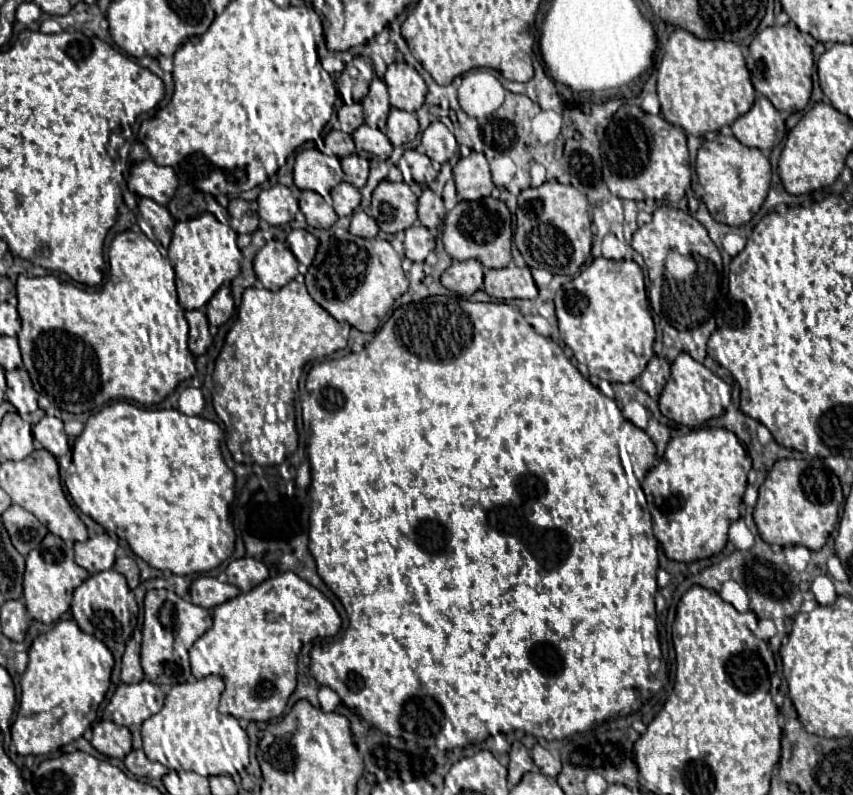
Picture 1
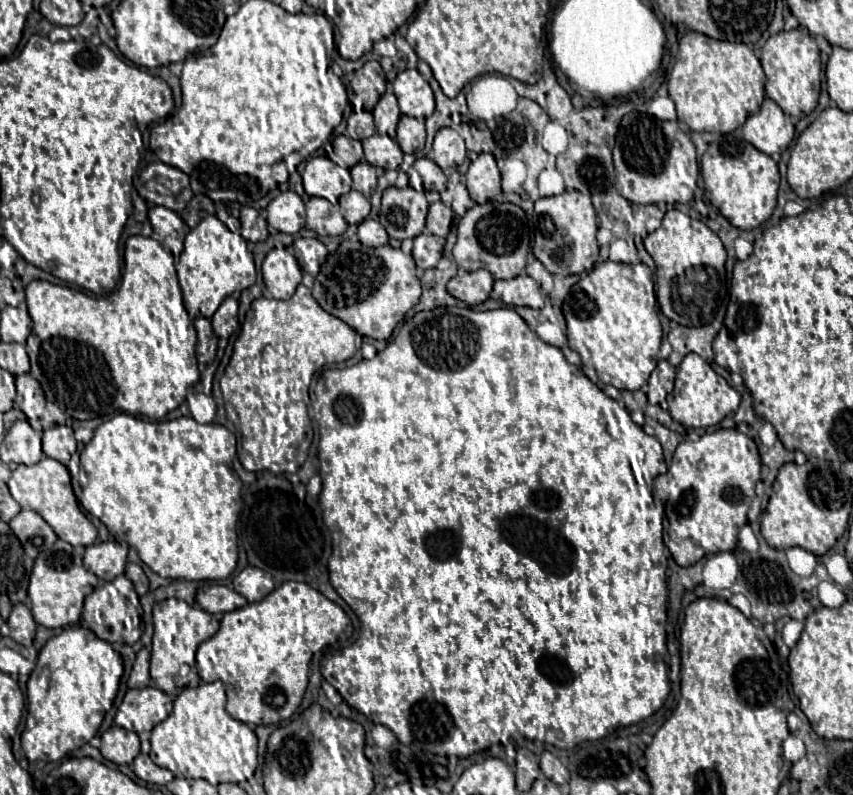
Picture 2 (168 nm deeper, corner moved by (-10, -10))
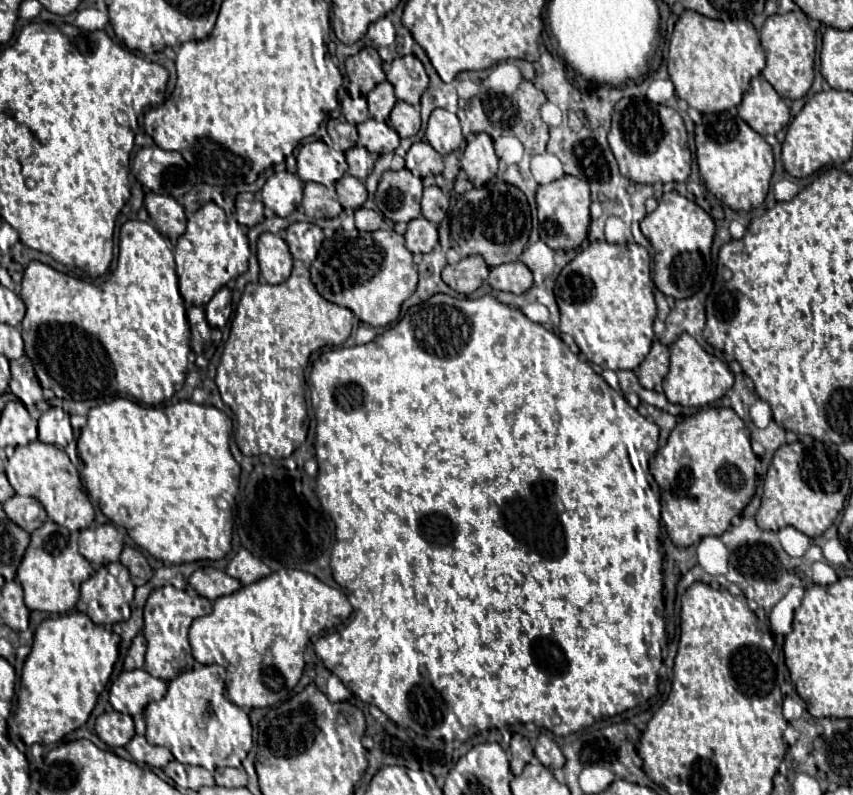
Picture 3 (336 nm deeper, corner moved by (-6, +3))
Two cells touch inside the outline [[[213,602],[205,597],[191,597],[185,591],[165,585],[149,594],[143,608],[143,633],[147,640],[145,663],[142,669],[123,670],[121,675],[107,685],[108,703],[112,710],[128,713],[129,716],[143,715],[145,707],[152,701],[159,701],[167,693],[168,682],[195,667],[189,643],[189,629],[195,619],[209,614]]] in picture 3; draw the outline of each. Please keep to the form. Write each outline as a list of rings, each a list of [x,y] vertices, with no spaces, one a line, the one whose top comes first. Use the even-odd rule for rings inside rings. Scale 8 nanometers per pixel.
[[[165,585],[149,594],[143,608],[143,633],[147,640],[147,650],[143,668],[157,679],[169,682],[187,670],[195,667],[189,643],[189,629],[195,619],[209,614],[213,610],[213,602],[205,597],[191,597],[185,591]]]
[[[144,668],[123,670],[113,683],[107,685],[107,705],[117,712],[138,717],[143,715],[149,703],[159,701],[167,689],[168,682],[153,677]]]

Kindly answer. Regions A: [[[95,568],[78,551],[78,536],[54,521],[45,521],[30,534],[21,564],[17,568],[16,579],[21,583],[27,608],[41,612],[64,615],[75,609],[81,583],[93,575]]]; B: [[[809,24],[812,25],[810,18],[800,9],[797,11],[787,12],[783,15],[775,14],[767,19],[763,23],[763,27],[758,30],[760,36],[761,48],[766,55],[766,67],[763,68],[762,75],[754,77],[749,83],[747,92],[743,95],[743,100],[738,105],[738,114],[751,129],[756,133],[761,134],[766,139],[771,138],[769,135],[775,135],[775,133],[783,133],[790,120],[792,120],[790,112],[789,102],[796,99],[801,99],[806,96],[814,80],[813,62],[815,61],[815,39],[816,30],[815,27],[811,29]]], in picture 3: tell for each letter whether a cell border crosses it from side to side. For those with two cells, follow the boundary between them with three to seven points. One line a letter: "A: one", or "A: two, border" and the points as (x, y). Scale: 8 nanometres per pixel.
A: one
B: two, border (762, 74), (772, 88), (783, 99), (789, 101)

